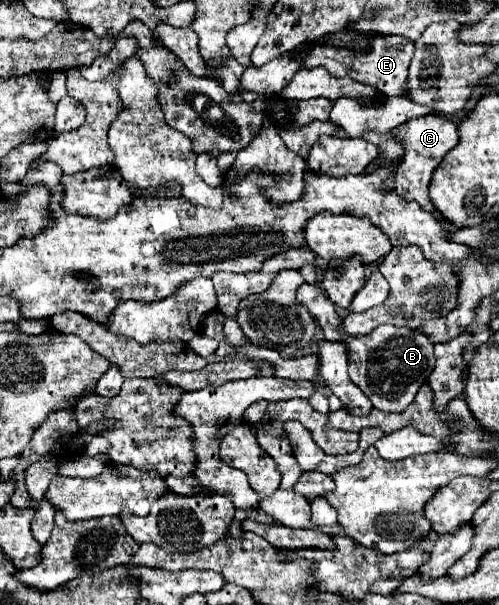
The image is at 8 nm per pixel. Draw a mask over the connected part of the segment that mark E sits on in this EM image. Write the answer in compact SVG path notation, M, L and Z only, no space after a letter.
M377 35L373 37L371 51L355 51L349 47L333 47L333 45L313 45L313 49L301 53L301 61L305 67L323 65L335 77L351 77L365 85L379 89L387 97L407 95L407 69L413 57L413 41L397 37L397 35Z

